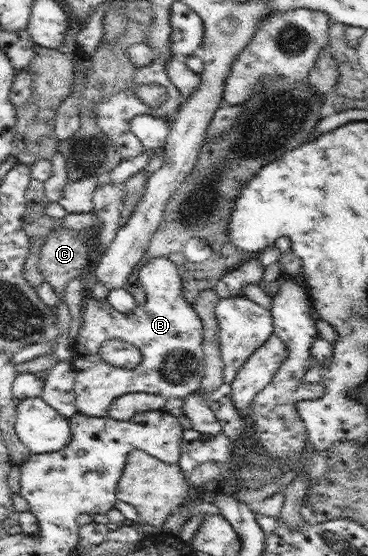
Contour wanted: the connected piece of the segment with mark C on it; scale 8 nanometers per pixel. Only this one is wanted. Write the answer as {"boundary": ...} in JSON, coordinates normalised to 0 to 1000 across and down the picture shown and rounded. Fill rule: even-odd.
{"boundary":[[[166,397],[166,412],[128,423],[109,451],[106,484],[122,507],[155,523],[160,543],[174,538],[174,520],[198,500],[220,498],[226,480],[242,469],[231,414],[179,408]]]}

